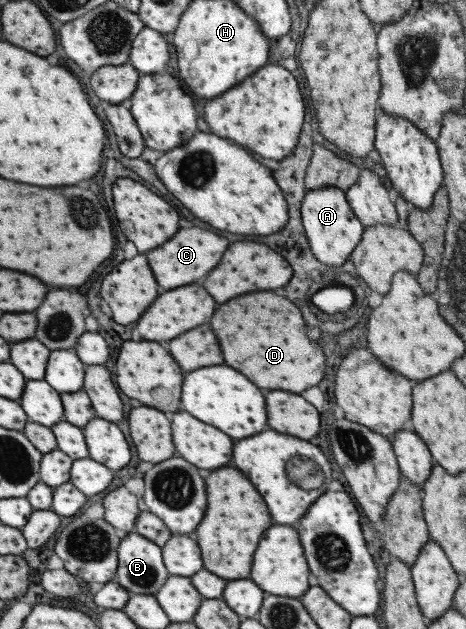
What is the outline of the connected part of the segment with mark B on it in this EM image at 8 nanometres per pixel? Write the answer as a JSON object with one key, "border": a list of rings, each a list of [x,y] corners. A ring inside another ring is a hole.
{"border":[[[134,532],[122,534],[117,546],[117,567],[113,576],[116,583],[129,594],[153,595],[168,575],[161,559],[161,547]]]}

